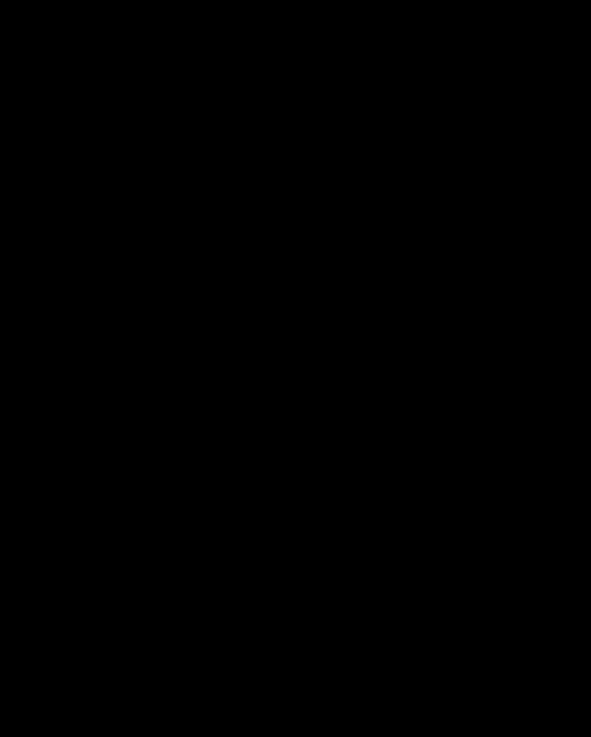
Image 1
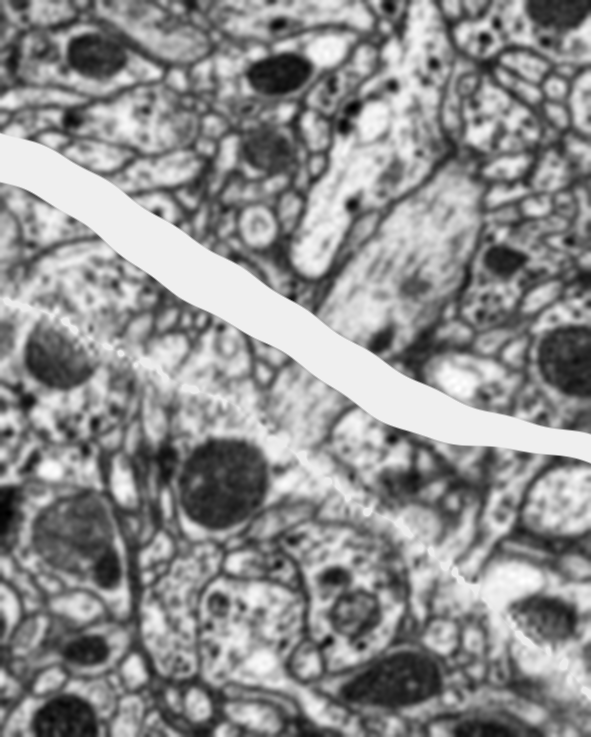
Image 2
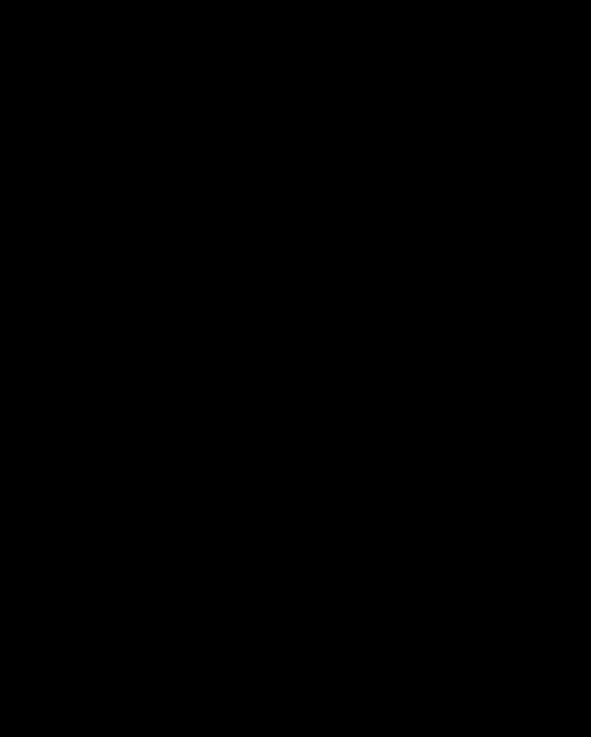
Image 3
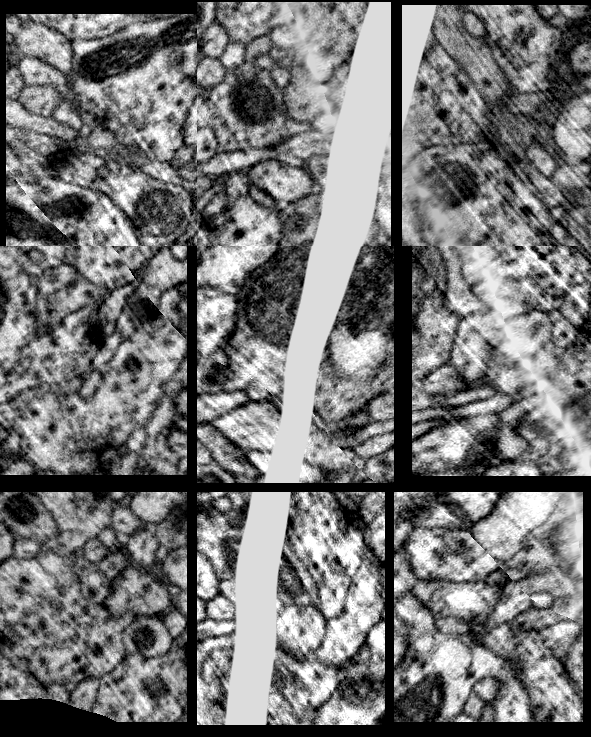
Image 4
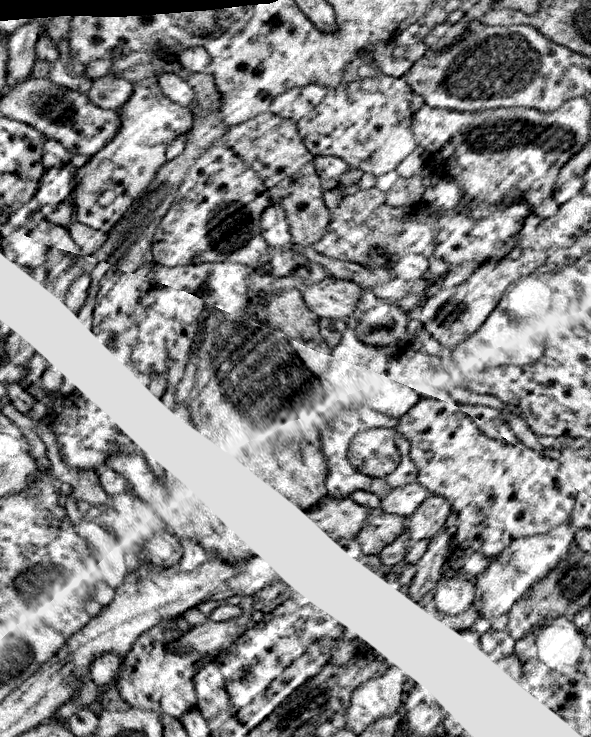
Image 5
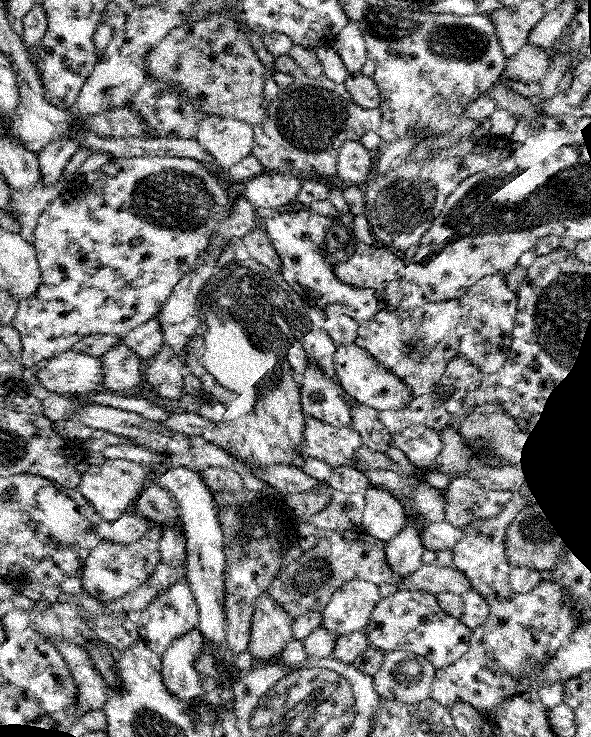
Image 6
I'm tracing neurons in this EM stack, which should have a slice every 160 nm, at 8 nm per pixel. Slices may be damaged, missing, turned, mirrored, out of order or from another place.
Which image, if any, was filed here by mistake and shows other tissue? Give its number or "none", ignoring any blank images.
none

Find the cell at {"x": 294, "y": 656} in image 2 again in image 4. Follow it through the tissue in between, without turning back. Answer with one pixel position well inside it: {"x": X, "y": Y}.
{"x": 440, "y": 449}

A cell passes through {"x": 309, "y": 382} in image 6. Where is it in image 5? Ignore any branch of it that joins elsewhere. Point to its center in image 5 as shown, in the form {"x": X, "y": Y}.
{"x": 406, "y": 500}

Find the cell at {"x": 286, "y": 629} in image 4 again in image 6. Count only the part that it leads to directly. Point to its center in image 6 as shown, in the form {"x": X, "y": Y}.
{"x": 271, "y": 632}

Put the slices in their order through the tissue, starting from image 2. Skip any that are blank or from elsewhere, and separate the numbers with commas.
2, 5, 4, 6

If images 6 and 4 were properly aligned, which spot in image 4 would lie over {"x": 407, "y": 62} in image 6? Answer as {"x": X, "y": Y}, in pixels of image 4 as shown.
{"x": 170, "y": 65}

